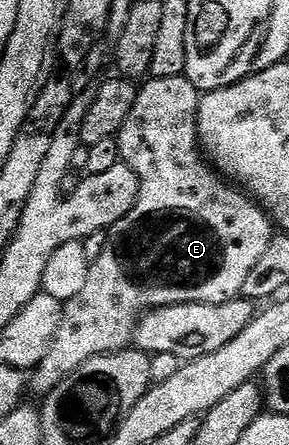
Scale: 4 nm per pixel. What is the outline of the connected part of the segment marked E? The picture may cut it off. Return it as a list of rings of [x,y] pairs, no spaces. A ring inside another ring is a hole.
[[[185,76],[181,78],[151,78],[147,80],[144,86],[142,84],[138,87],[136,102],[117,135],[120,163],[129,167],[139,181],[137,204],[133,204],[133,208],[129,208],[129,216],[121,216],[121,220],[117,220],[117,224],[113,224],[111,229],[106,231],[107,239],[101,256],[91,262],[89,277],[85,279],[85,285],[81,288],[81,292],[77,292],[77,296],[73,296],[73,300],[63,303],[61,328],[57,328],[57,336],[53,336],[53,344],[49,344],[49,352],[45,352],[45,360],[41,360],[39,367],[30,375],[29,390],[32,395],[34,393],[39,394],[38,396],[50,394],[53,388],[57,388],[57,384],[61,384],[61,380],[65,380],[65,376],[69,376],[77,368],[81,368],[81,364],[85,364],[85,360],[89,360],[93,356],[112,354],[118,350],[128,349],[135,337],[135,329],[139,326],[139,319],[148,310],[156,310],[158,306],[172,306],[186,302],[225,304],[229,300],[240,297],[245,288],[245,279],[249,277],[249,271],[256,266],[257,260],[261,260],[265,248],[269,248],[269,240],[273,237],[273,223],[267,211],[242,189],[236,188],[230,181],[220,177],[209,165],[208,159],[199,145],[197,112],[199,111],[200,97],[199,89]]]

